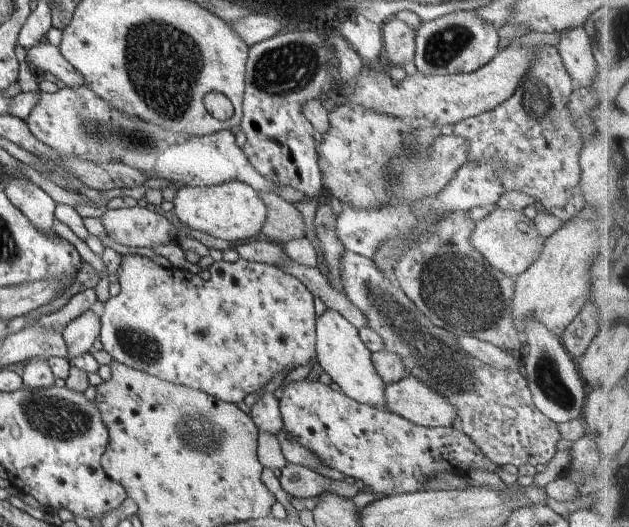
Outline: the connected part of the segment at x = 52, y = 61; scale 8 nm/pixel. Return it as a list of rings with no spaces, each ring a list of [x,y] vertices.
[[[46,40],[26,48],[26,54],[26,62],[34,71],[51,73],[69,87],[86,85],[83,75],[61,55],[60,49]]]

